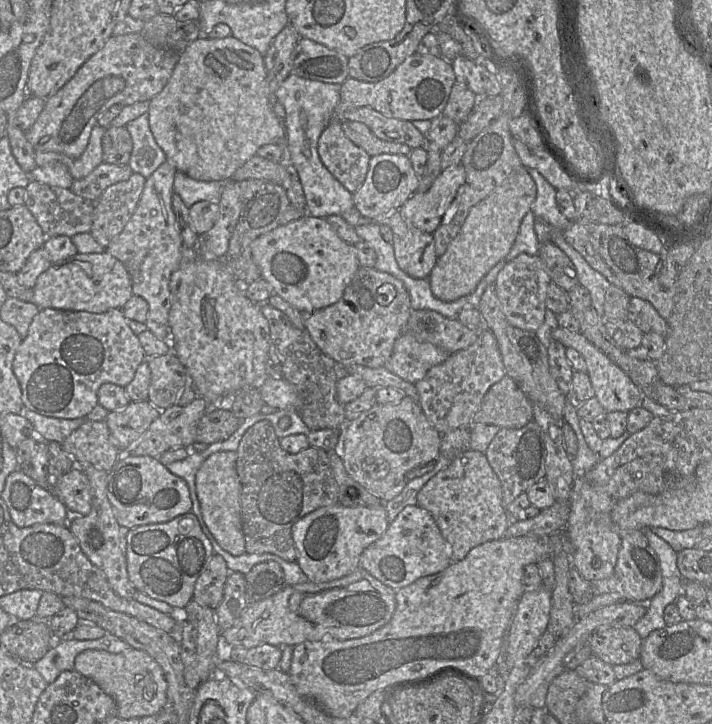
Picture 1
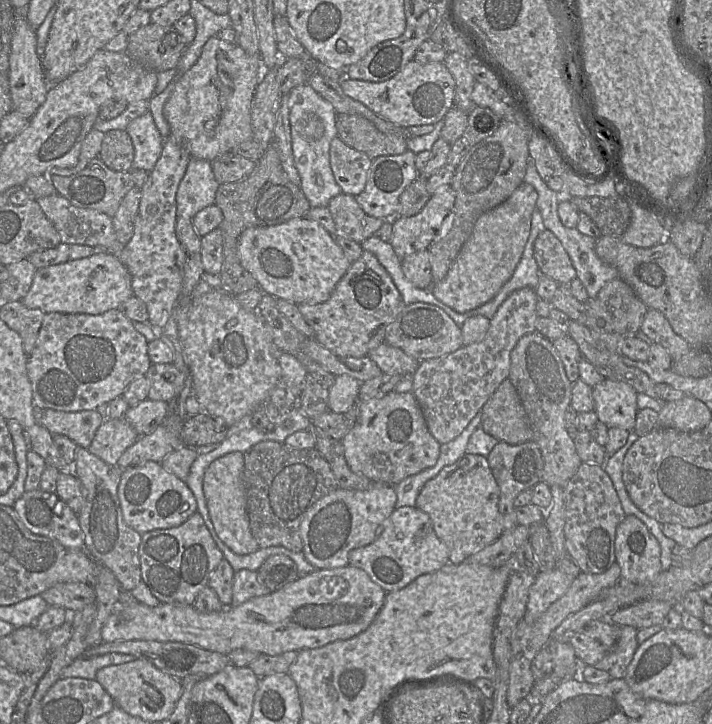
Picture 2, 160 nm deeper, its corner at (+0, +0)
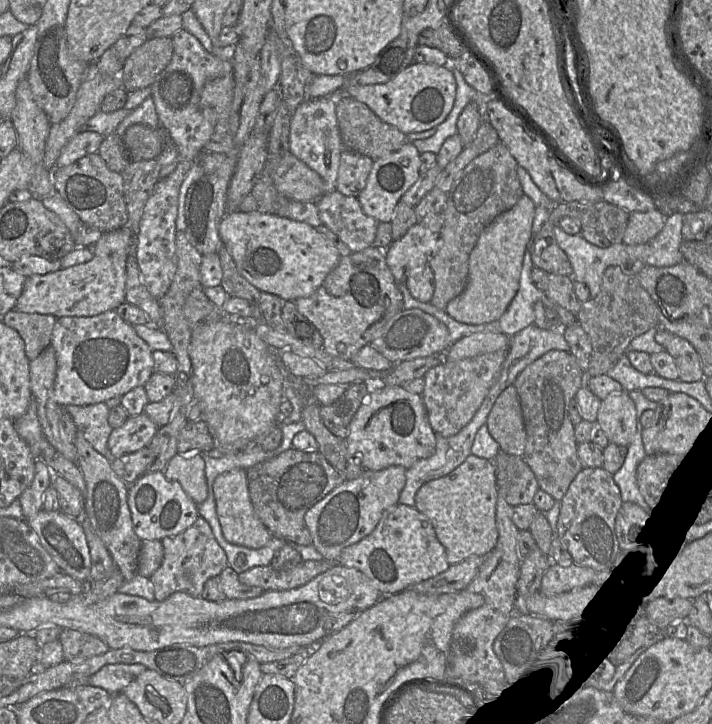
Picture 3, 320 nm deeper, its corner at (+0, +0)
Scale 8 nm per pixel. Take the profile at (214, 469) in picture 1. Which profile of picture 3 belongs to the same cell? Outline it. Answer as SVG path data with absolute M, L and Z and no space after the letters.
M235 468L218 475L213 482L213 492L221 530L229 543L258 549L272 539L273 536L258 518L252 506L245 469Z

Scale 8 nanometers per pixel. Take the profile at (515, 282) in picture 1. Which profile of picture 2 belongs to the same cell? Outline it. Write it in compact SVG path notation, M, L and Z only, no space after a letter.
M525 287L512 292L490 319L490 327L485 338L481 342L467 346L463 346L461 327L440 308L428 303L419 302L405 306L387 327L384 342L420 361L411 376L411 393L421 409L428 431L440 445L458 437L499 385L509 377L511 351L521 337L536 332L538 301L535 289Z

